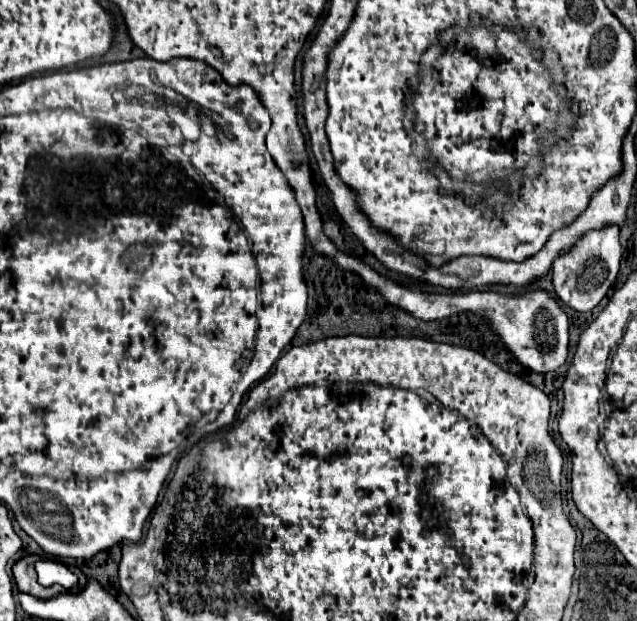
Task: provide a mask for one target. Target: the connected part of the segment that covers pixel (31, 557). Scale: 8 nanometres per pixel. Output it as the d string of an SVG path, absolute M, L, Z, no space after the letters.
M28 554L12 566L12 574L14 574L14 580L18 584L18 590L26 592L26 594L34 594L38 598L52 598L54 594L64 592L64 588L56 588L58 584L48 586L48 588L38 584L38 576L36 576L36 570L34 570L36 560L38 560L36 554Z

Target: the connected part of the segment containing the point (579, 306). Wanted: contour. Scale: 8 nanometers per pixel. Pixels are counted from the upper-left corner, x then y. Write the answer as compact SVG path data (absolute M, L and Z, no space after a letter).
M604 226L600 230L588 230L570 250L560 254L552 264L552 282L556 296L570 308L586 312L592 310L612 286L618 266L620 266L620 240L618 240L618 226Z

